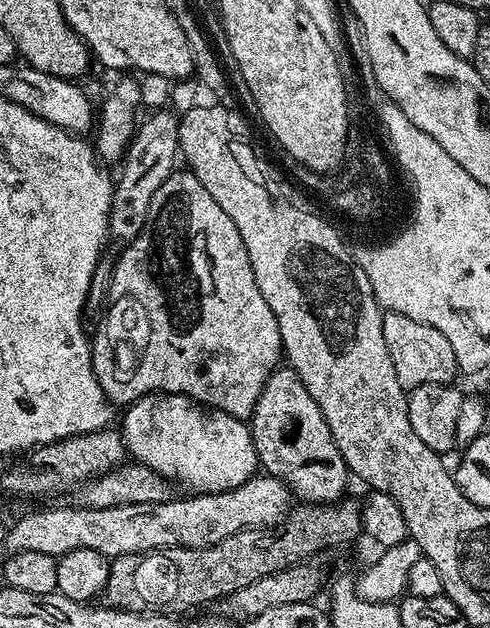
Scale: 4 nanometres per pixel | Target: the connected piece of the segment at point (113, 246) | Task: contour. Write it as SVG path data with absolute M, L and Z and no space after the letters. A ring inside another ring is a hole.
M155 109L150 112L151 115L147 120L138 124L135 135L127 148L126 154L121 160L121 168L119 179L114 180L113 190L111 192L111 208L109 209L109 229L107 230L107 242L97 261L97 269L93 269L93 277L89 285L89 293L87 300L83 306L83 314L88 320L98 320L105 310L107 302L107 290L111 287L113 281L113 273L115 272L115 263L119 260L119 255L131 242L137 237L137 233L141 233L141 229L145 225L145 217L149 217L149 201L153 201L153 193L157 193L157 189L161 189L161 185L165 185L165 181L170 175L175 174L177 164L175 158L180 158L179 150L179 119L177 115L171 112L171 109Z

